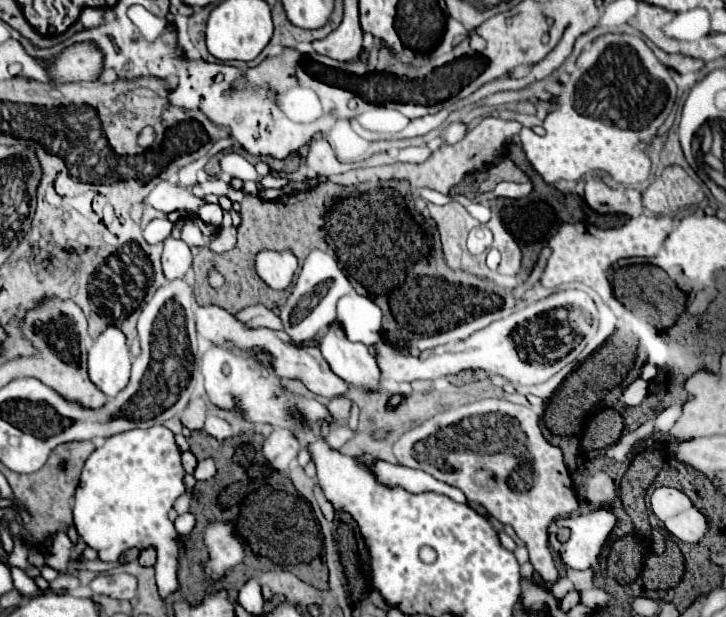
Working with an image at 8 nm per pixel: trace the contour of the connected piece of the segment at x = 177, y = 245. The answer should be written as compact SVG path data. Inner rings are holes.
M168 237L164 241L164 253L162 253L162 271L166 279L174 281L184 277L192 269L192 253L190 247L182 239Z

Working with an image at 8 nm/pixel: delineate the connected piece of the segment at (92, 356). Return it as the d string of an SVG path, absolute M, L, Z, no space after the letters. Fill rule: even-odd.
M108 327L88 353L88 377L106 395L116 397L130 379L130 353L120 329Z

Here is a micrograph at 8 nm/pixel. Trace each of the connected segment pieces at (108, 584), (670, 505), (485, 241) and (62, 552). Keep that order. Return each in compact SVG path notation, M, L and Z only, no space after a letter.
M118 573L118 575L98 575L96 579L90 581L90 589L100 595L108 595L114 599L132 599L136 597L136 577L128 573Z
M658 487L658 489L654 489L654 493L650 497L650 505L652 505L654 515L660 521L666 521L666 519L690 509L692 501L690 501L690 497L686 493L682 493L678 489Z
M486 225L474 227L474 229L470 231L470 237L468 237L468 249L470 249L474 255L484 253L490 245L492 245L492 231L490 231Z
M64 531L56 533L54 539L52 539L52 545L46 553L48 553L46 555L46 565L50 565L56 571L64 573L66 565L68 565L68 559L70 559L70 553L72 553L72 543L70 543L68 535Z

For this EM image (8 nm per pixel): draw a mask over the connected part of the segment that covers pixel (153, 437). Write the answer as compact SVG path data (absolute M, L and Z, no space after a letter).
M154 425L150 429L130 429L108 437L106 443L86 459L80 485L76 487L74 495L74 527L78 529L78 535L84 539L84 543L98 551L100 561L118 561L118 557L130 547L152 547L156 551L156 583L162 599L166 599L170 593L178 589L178 533L172 521L168 519L168 511L172 509L176 497L180 497L186 491L182 477L184 467L180 461L180 449L174 443L174 433L164 425Z

